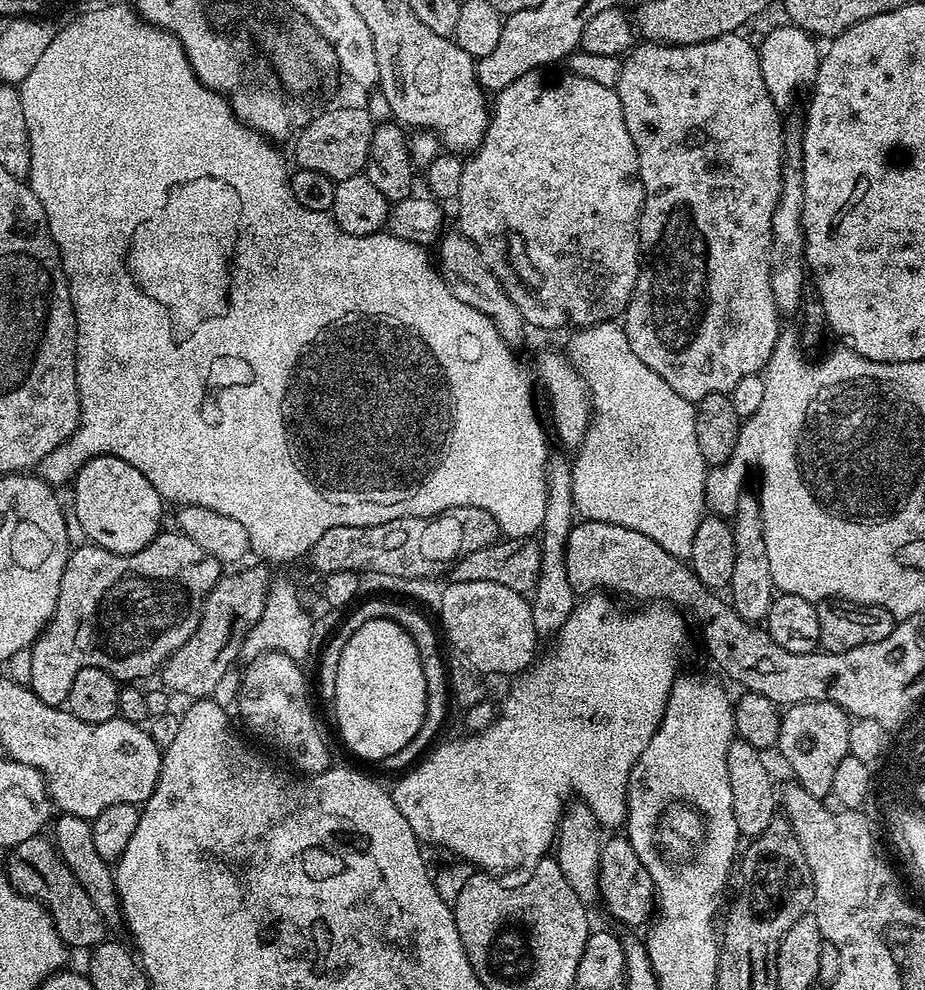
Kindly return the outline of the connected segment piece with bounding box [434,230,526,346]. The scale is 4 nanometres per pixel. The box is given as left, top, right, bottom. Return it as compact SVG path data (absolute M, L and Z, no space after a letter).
M448 230L441 235L436 250L434 256L438 261L438 271L448 283L454 298L458 298L460 302L466 302L466 306L474 306L474 310L489 316L496 329L500 331L503 340L508 341L509 345L516 346L526 331L524 319L522 314L518 314L518 306L510 302L506 290L502 290L502 282L498 282L490 266L482 262L482 254L478 254L478 246L474 246L474 242L470 242L470 238L466 238L463 232Z

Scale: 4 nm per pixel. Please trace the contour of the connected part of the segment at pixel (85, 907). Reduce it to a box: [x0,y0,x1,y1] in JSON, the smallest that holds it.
[6,835,106,950]

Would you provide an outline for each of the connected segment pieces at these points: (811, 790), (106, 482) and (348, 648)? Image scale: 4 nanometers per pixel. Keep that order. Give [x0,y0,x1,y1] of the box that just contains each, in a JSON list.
[[778,700,850,798],[74,456,166,554],[332,615,428,762]]

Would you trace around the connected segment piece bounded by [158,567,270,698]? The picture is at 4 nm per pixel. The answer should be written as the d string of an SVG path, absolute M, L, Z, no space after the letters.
M241 567L239 570L241 572L236 572L233 576L228 576L228 574L221 575L220 580L214 586L214 590L210 590L210 594L206 598L206 602L204 603L204 613L200 615L200 621L198 622L198 630L194 630L194 634L190 637L183 646L181 646L178 650L174 650L172 652L172 656L168 659L164 667L159 669L158 676L161 676L164 681L162 681L163 687L167 689L169 693L175 694L177 692L180 696L188 696L187 698L208 698L213 695L212 692L216 687L219 686L220 683L224 680L224 675L227 674L228 671L232 668L232 663L237 663L238 657L240 655L240 646L243 640L247 636L247 632L254 627L255 623L258 622L260 618L262 618L263 606L267 600L268 588L270 585L270 577L268 578L268 572L264 568L244 568Z

